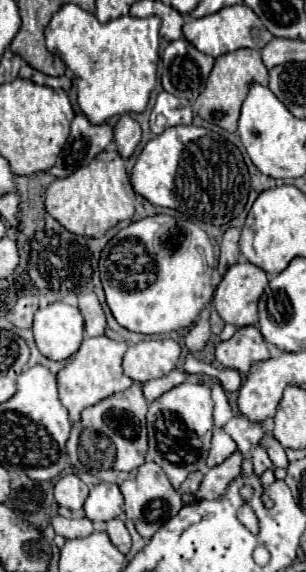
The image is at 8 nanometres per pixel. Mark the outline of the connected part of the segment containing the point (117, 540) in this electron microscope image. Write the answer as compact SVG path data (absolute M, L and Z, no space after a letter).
M114 518L114 520L108 520L108 522L106 522L106 534L110 536L112 544L114 544L120 552L128 554L128 550L130 550L130 546L132 546L132 538L130 538L128 528L124 526L124 522L122 522L120 518Z

